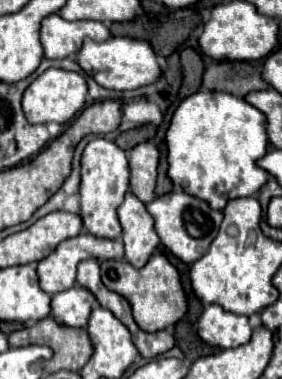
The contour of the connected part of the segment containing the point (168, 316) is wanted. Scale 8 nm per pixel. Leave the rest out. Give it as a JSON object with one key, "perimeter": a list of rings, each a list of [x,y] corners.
{"perimeter":[[[155,252],[141,270],[133,268],[127,260],[105,260],[101,264],[101,280],[109,290],[129,300],[133,306],[133,318],[141,330],[165,330],[169,326],[175,326],[187,314],[189,306],[179,280],[179,272],[161,252]]]}

